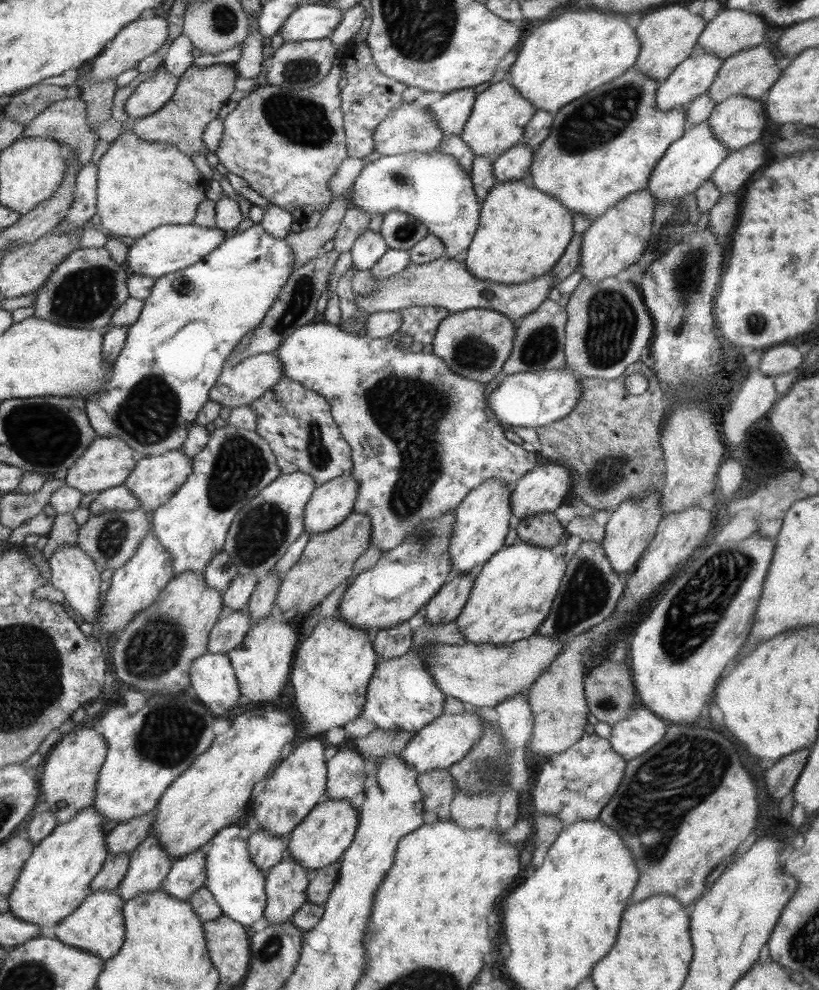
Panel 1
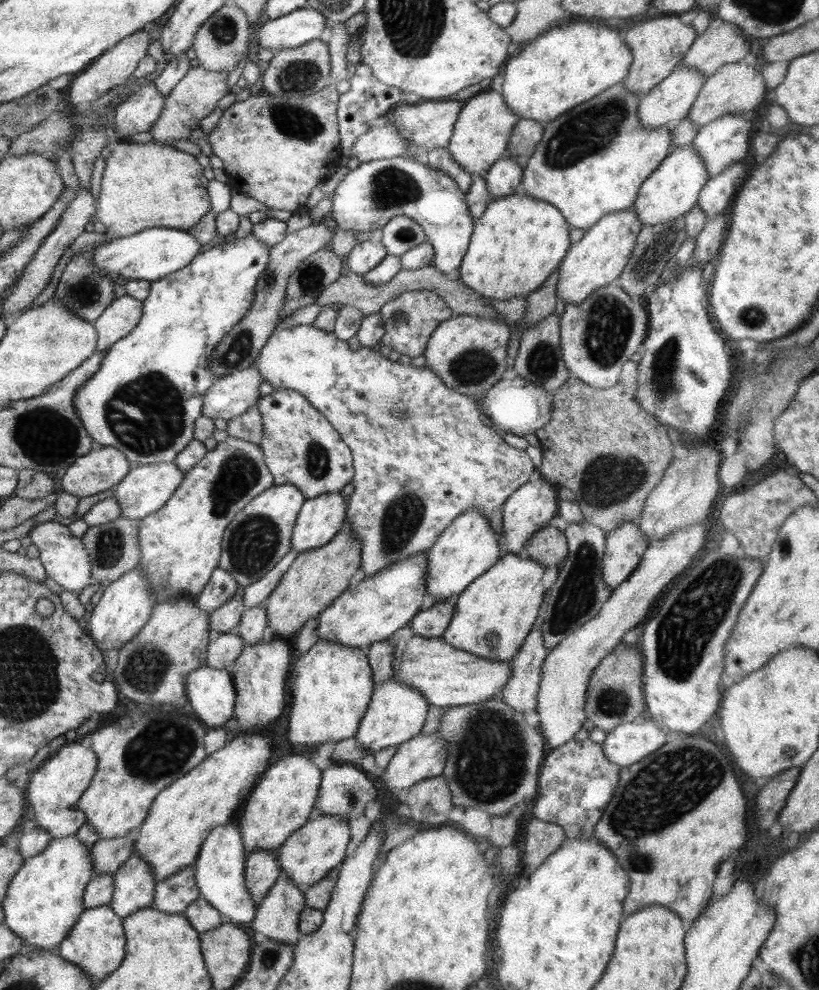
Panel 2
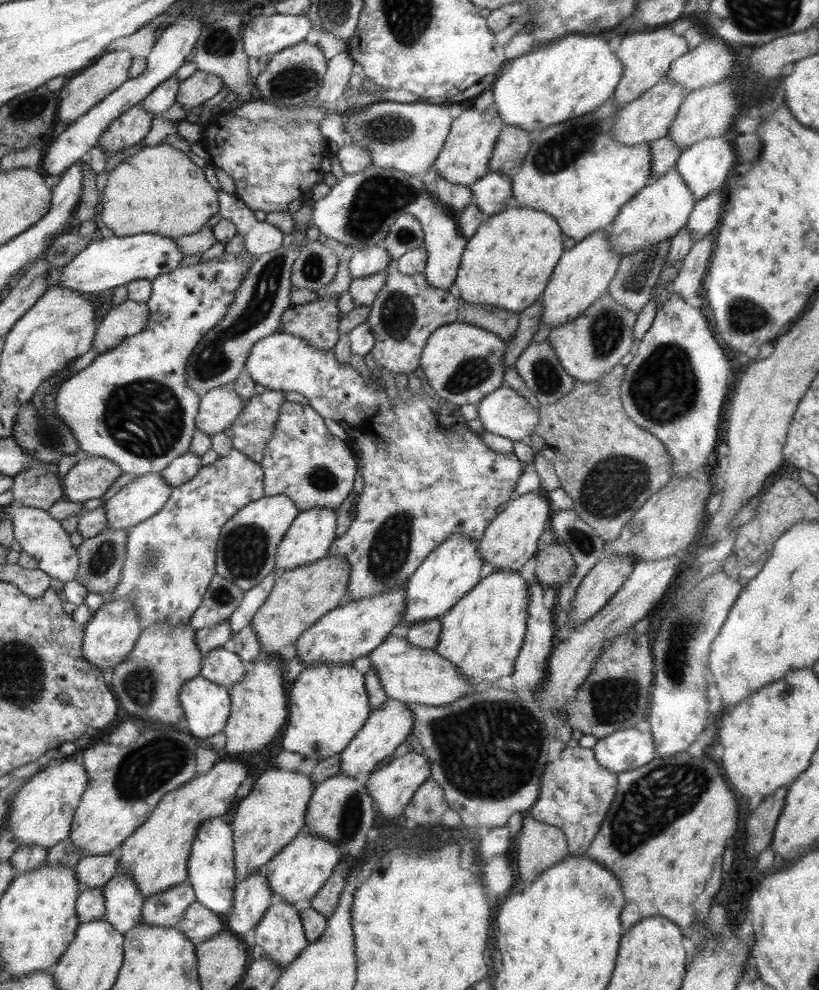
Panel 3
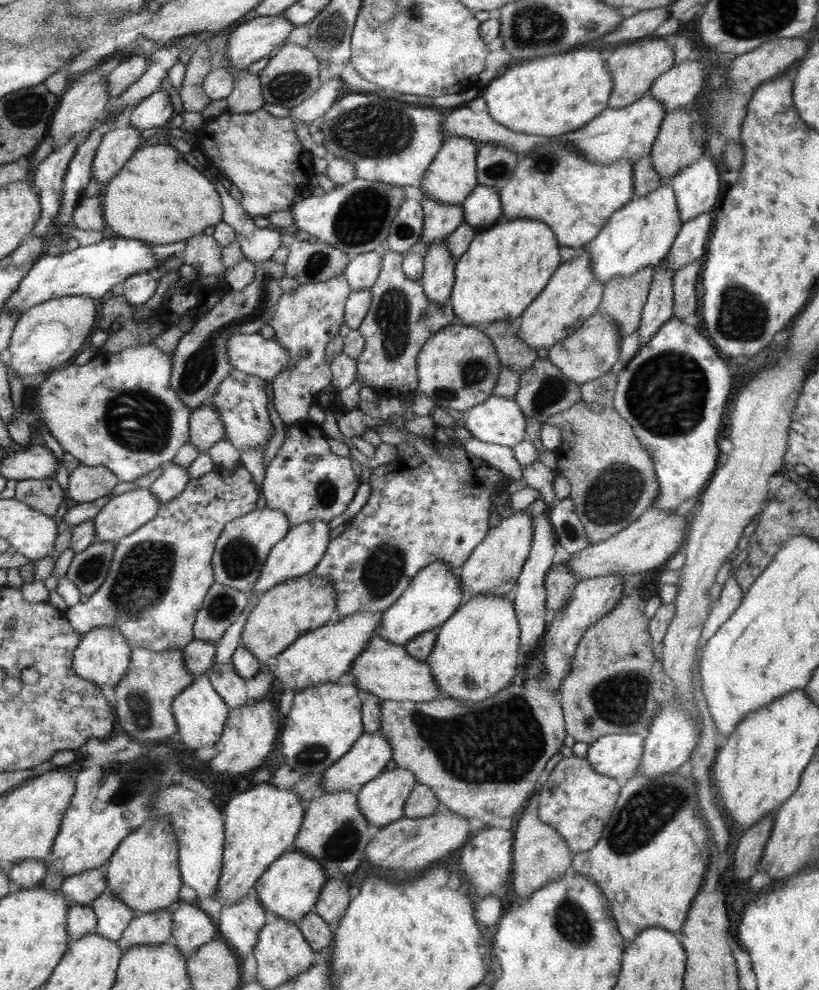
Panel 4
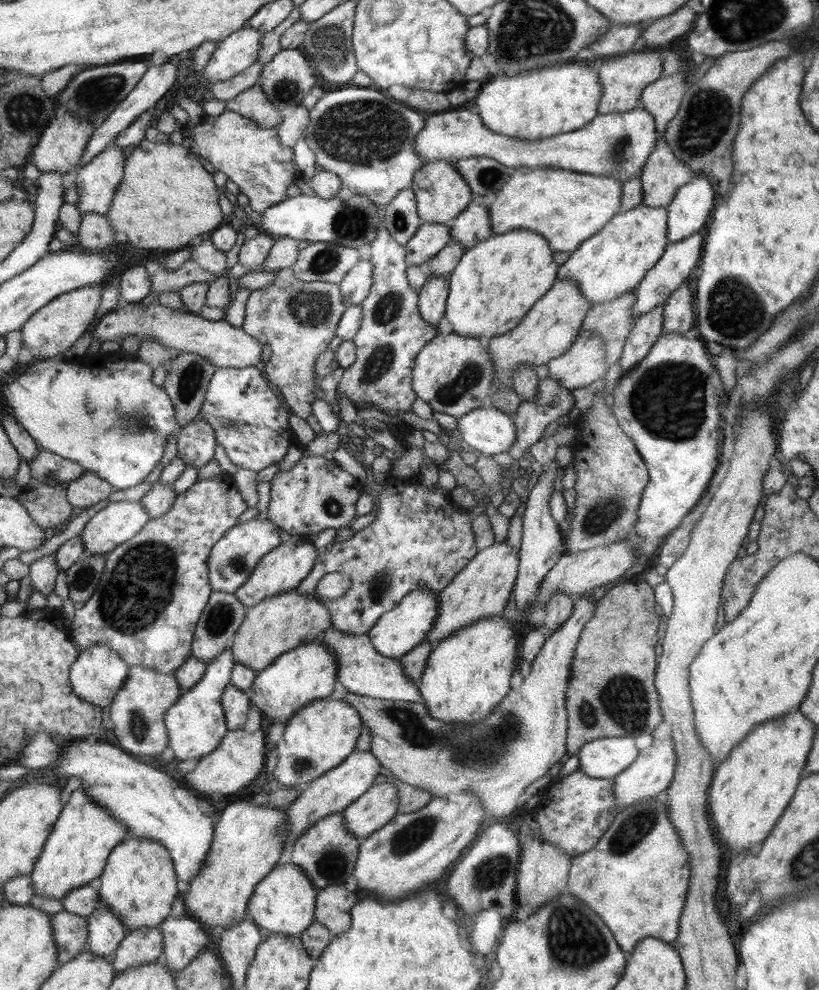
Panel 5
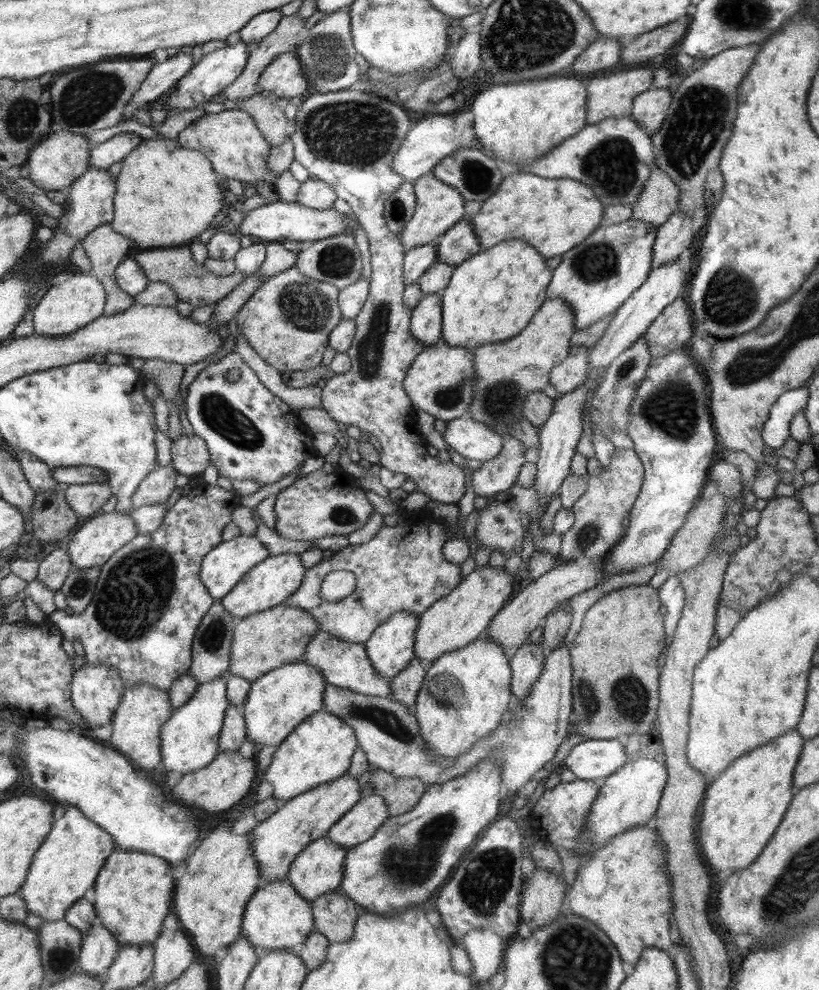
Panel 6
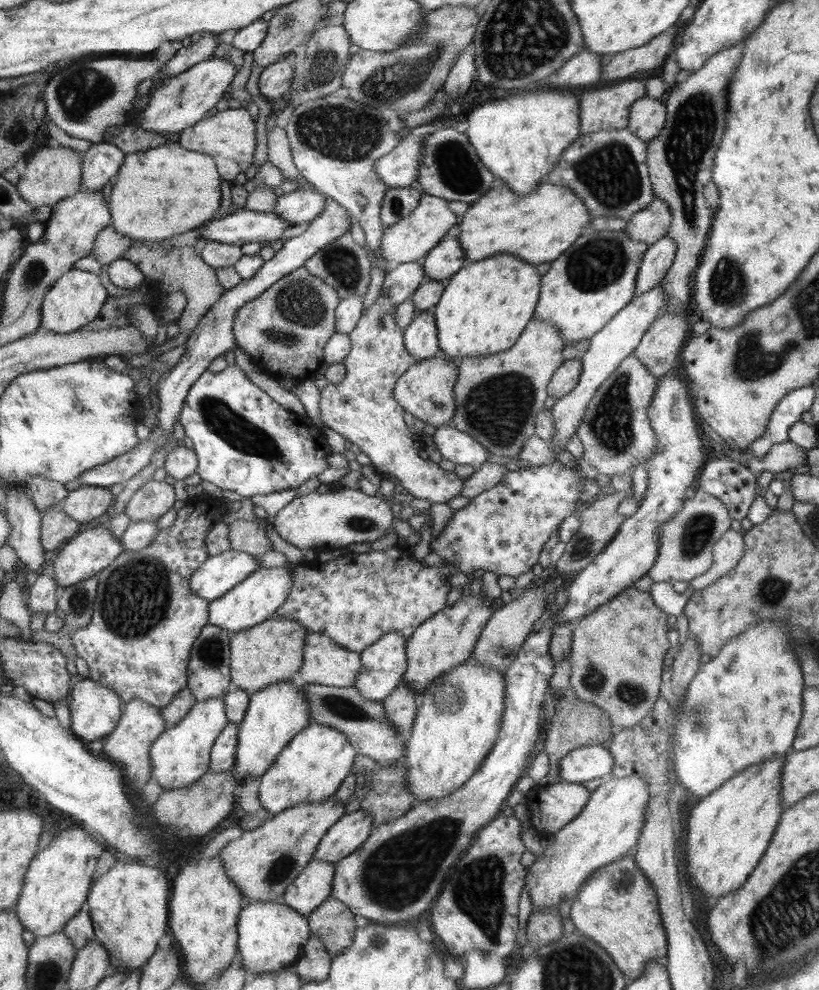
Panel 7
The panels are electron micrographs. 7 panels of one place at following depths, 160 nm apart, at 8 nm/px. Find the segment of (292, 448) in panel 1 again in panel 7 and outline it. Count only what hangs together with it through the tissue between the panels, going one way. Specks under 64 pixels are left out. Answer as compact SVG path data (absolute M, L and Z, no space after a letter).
M331 484L330 491L323 494L318 493L316 490L306 495L294 497L288 505L278 511L273 526L286 542L290 542L290 544L300 549L320 551L321 549L346 547L354 542L372 543L380 540L389 530L393 530L393 522L392 509L390 509L390 506L382 496L370 496L362 493L360 489L354 490L353 488L344 488Z

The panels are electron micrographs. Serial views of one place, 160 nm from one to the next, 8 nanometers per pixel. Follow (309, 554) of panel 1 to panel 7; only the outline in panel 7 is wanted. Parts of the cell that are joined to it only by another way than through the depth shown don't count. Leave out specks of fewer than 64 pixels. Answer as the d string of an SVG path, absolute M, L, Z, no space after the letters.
M278 615L250 628L241 630L230 639L230 678L233 687L254 694L269 684L298 679L304 659L305 636L308 634L298 621Z

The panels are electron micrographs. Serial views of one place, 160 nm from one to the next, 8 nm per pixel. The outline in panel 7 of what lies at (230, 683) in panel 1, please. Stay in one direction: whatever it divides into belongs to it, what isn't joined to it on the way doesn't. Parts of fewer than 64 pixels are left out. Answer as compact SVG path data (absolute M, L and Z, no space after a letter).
M222 696L197 702L176 725L167 727L152 743L149 750L151 776L165 790L184 788L200 779L209 770L210 753L214 741L228 724Z

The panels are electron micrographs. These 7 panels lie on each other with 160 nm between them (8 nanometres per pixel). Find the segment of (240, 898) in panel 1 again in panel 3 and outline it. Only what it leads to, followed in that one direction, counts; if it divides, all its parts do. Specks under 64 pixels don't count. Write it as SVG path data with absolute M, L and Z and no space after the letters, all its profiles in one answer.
M222 818L205 820L196 834L196 840L192 842L192 850L188 857L188 882L195 892L195 900L208 907L208 910L221 916L231 913L236 881L236 866L234 865L234 836L232 826L222 821Z

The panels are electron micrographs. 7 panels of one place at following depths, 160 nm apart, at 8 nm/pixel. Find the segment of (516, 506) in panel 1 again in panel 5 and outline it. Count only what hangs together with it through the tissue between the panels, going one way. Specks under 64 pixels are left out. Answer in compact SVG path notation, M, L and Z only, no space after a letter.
M494 543L480 550L478 554L437 593L440 610L434 621L433 629L424 642L416 645L410 652L399 658L404 674L418 682L425 671L431 650L441 640L448 638L457 630L480 619L500 616L508 613L512 606L511 599L519 569L519 551L506 543Z

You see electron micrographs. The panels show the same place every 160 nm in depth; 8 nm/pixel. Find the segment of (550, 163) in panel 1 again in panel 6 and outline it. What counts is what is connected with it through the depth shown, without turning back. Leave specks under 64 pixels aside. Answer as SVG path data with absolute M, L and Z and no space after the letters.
M517 171L507 175L504 180L502 179L498 190L490 198L481 202L480 211L472 217L471 223L482 249L492 248L496 246L496 243L517 238L526 241L548 259L567 253L592 234L596 227L605 223L604 209L606 206L583 182L572 178L544 178L528 171Z

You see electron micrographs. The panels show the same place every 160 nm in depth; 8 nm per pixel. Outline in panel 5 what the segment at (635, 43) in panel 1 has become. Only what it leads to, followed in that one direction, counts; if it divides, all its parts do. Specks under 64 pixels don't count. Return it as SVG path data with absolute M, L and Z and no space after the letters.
M573 60L556 68L527 72L524 76L492 80L475 96L477 112L490 131L516 139L546 139L579 130L599 114L602 85L592 63Z

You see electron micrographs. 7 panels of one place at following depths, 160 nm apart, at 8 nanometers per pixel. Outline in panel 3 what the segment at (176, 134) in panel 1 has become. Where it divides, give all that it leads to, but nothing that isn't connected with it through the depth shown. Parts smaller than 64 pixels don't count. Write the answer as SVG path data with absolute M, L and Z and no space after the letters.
M196 69L190 77L180 82L175 103L160 116L180 124L187 114L187 108L203 106L206 100L214 98L223 87L222 79L209 72Z

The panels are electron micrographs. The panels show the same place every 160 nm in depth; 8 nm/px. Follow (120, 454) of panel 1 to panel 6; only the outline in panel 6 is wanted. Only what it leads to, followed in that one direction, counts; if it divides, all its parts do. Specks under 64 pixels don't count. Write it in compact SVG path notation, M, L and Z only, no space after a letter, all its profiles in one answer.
M88 482L65 489L65 499L79 517L99 514L112 495L108 482Z

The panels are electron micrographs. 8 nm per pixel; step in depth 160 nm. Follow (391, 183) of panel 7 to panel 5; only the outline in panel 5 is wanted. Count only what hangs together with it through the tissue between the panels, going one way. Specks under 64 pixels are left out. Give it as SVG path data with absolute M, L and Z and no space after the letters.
M641 106L622 113L598 114L579 130L536 140L496 134L484 125L478 112L468 109L434 112L425 120L424 130L415 138L415 151L421 156L423 164L484 156L510 168L560 168L580 174L609 176L623 185L639 176L657 145L654 117Z

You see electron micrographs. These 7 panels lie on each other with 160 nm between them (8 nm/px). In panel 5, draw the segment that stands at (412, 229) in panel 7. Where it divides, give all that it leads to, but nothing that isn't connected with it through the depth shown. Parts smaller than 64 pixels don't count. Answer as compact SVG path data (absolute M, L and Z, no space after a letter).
M438 160L423 164L416 172L411 184L417 200L417 213L420 222L439 222L447 224L460 214L473 200L474 194L468 183L457 171L455 162L457 160Z

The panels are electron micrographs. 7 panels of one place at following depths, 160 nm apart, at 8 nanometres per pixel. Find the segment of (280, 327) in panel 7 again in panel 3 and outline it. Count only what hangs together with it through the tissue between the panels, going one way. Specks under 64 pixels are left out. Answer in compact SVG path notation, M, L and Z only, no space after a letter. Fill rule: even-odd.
M346 246L344 253L339 257L338 270L334 275L332 282L317 290L319 299L317 301L307 302L301 305L288 305L281 316L282 333L295 335L304 339L310 346L316 346L316 349L330 351L339 338L338 327L342 318L342 313L338 308L338 299L342 292L349 290L352 282L352 275L349 271L349 262L351 256L357 251L356 248ZM267 390L263 394L255 394L232 423L233 448L260 463L264 449L272 438L280 409L286 402L282 391Z

